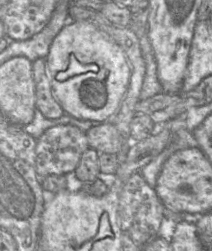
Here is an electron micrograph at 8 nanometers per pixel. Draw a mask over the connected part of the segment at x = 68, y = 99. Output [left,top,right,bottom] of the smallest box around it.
[45,18,130,122]

